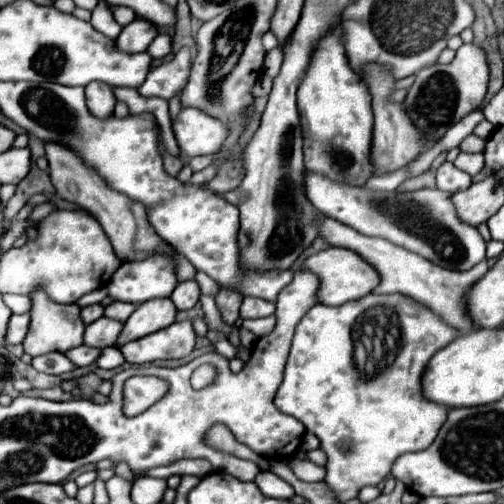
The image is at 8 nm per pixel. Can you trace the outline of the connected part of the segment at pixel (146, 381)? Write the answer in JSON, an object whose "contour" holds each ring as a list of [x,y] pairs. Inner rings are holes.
{"contour":[[[133,376],[124,384],[124,414],[136,416],[150,408],[154,402],[158,402],[166,392],[170,384],[162,378],[154,376]]]}

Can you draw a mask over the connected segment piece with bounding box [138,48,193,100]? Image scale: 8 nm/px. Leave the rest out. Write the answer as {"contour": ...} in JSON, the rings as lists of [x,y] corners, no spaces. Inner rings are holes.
{"contour":[[[183,48],[171,61],[162,62],[160,66],[152,68],[144,84],[138,88],[138,92],[144,98],[150,98],[150,96],[164,98],[164,100],[174,98],[187,84],[192,61],[189,51]]]}

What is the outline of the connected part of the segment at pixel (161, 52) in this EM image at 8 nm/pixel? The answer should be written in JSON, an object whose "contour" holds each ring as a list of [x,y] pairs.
{"contour":[[[158,34],[158,36],[154,38],[154,42],[148,46],[148,52],[150,52],[150,56],[154,56],[154,58],[164,58],[164,56],[168,56],[168,54],[172,52],[172,38],[170,38],[168,34]]]}

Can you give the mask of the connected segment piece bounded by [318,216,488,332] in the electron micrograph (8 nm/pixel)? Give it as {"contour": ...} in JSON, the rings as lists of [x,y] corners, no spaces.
{"contour":[[[324,216],[318,222],[318,236],[328,242],[328,246],[334,248],[346,248],[356,252],[358,256],[362,256],[364,262],[368,262],[380,276],[380,284],[372,290],[374,294],[390,294],[390,292],[402,292],[414,300],[418,300],[420,304],[426,304],[430,310],[434,310],[438,316],[442,316],[442,320],[446,320],[446,324],[458,328],[460,332],[468,332],[474,328],[474,322],[468,318],[466,308],[464,308],[464,298],[466,298],[466,290],[470,288],[470,284],[474,284],[480,276],[484,276],[484,272],[488,270],[486,260],[482,260],[480,264],[476,264],[472,270],[468,272],[458,272],[458,270],[448,270],[442,268],[438,264],[432,264],[430,260],[400,248],[384,238],[374,238],[374,236],[364,236],[360,232],[356,232],[354,228]]]}

